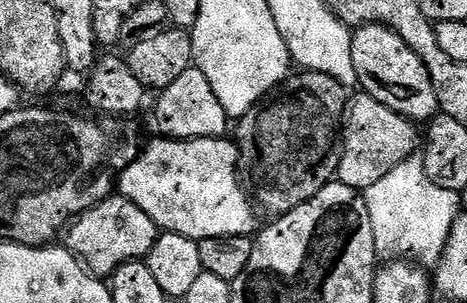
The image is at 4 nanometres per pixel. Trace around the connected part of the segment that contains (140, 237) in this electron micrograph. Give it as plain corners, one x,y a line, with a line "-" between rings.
114,194
99,202
91,210
77,217
68,225
69,241
67,247
94,276
112,277
113,271
132,260
148,257
151,246
155,246
159,229
135,202
125,196

